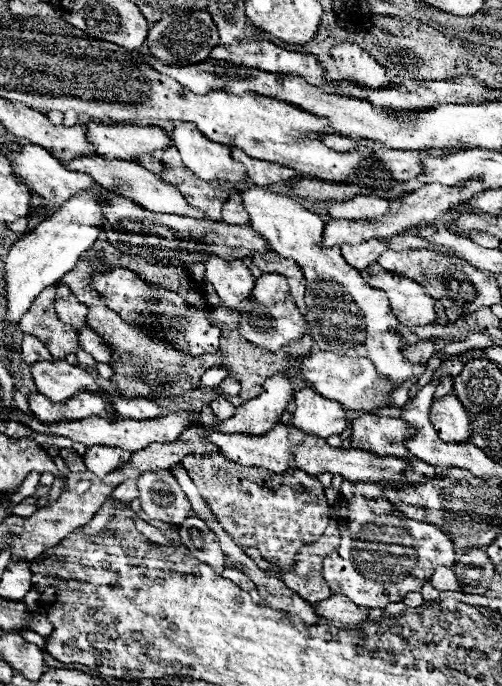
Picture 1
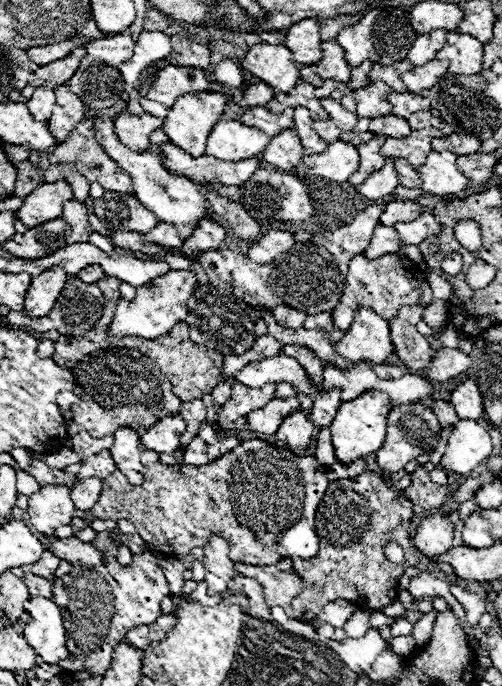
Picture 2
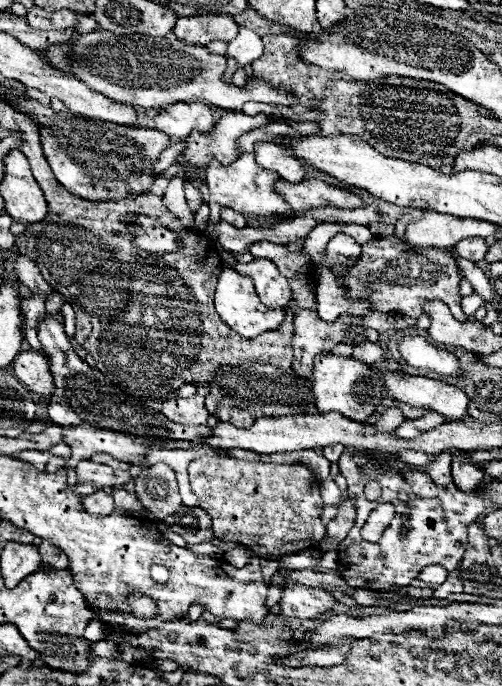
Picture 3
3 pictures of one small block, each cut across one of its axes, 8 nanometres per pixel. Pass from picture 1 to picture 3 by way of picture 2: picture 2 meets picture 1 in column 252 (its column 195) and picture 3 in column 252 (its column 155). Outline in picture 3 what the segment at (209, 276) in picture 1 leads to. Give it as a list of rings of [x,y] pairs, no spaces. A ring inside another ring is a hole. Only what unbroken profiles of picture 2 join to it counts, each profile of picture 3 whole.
[[[224,268],[222,274],[220,274],[220,278],[218,278],[218,288],[216,288],[216,312],[220,314],[220,318],[222,318],[232,330],[236,330],[236,332],[238,332],[240,336],[244,336],[244,338],[256,338],[256,336],[260,336],[260,334],[264,334],[264,332],[268,332],[268,330],[276,330],[276,328],[282,324],[284,316],[286,316],[286,312],[280,310],[280,308],[272,310],[272,308],[268,308],[268,306],[262,306],[258,294],[254,292],[254,282],[252,282],[252,278],[244,278],[242,274],[238,274],[238,272],[232,270],[232,268]]]

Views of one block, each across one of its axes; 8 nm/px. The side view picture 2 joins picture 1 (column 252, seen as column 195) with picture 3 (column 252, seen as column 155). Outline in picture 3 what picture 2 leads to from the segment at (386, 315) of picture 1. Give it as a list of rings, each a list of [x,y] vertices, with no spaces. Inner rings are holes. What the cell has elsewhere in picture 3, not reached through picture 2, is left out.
[[[238,158],[236,162],[222,166],[220,162],[212,160],[206,168],[206,180],[208,180],[208,190],[210,190],[210,218],[208,226],[212,228],[216,222],[220,222],[220,208],[232,208],[236,212],[242,212],[244,216],[266,216],[266,214],[292,214],[288,206],[274,194],[274,182],[278,180],[278,174],[272,170],[264,170],[256,164],[256,158]]]

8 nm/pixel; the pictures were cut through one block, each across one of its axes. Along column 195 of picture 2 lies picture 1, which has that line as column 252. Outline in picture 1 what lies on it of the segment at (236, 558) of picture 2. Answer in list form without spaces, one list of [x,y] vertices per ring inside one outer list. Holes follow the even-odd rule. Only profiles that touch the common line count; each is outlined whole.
[[[194,454],[182,460],[200,496],[208,502],[224,532],[238,548],[258,548],[260,554],[284,570],[294,570],[298,550],[316,542],[330,520],[330,504],[316,476],[302,470],[274,474],[256,466],[238,466],[222,454]]]

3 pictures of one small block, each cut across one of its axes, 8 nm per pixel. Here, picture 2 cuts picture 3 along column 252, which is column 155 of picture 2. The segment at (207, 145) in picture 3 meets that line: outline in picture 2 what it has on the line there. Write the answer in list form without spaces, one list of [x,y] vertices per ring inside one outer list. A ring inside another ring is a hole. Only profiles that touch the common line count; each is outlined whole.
[[[124,110],[114,118],[114,130],[120,142],[124,142],[124,146],[136,152],[144,152],[150,150],[150,140],[148,140],[150,132],[158,130],[162,122],[164,122],[162,118],[156,118],[148,112],[144,112],[142,116],[134,116]]]

